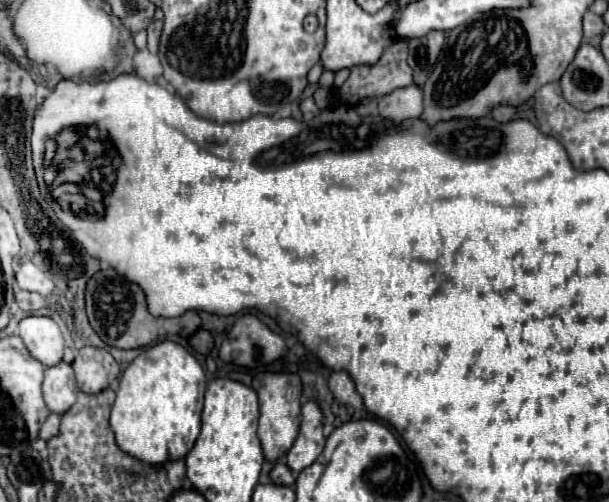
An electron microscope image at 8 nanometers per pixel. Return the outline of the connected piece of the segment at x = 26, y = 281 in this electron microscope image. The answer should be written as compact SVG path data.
M23 262L19 266L17 282L19 282L19 288L29 290L29 292L37 292L41 296L49 296L53 290L53 280L33 262Z

